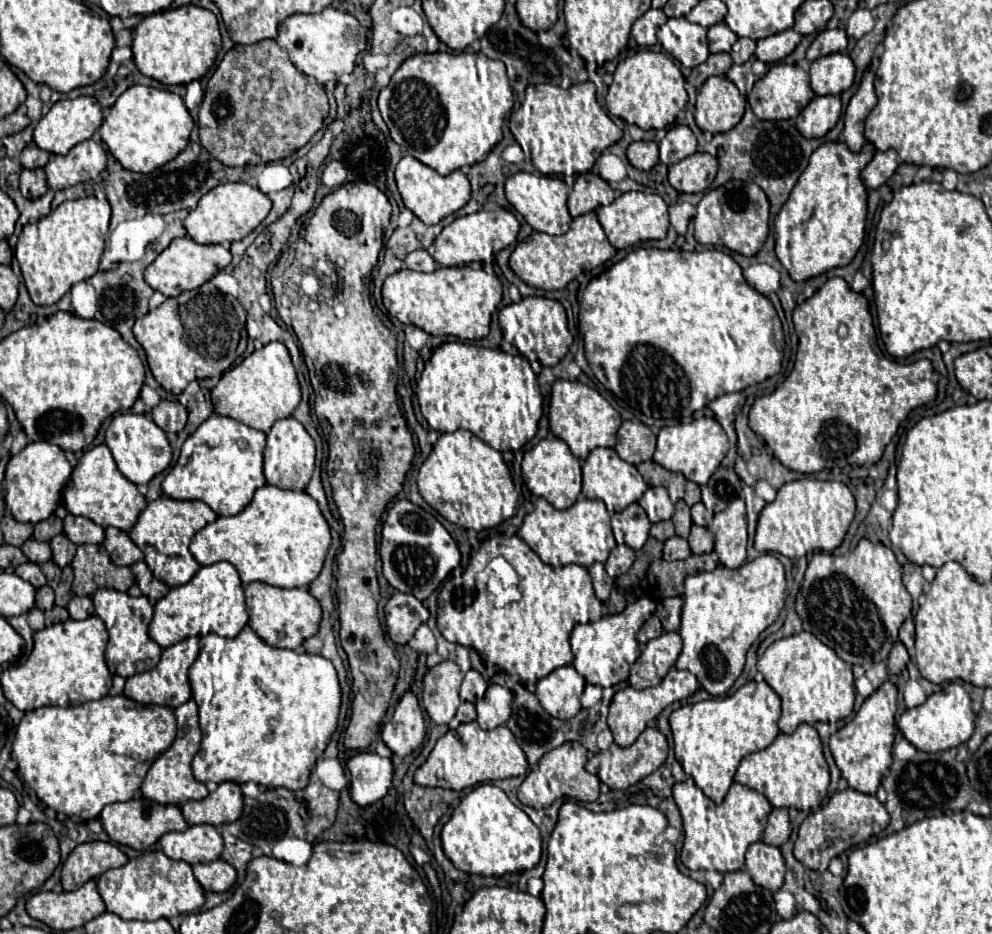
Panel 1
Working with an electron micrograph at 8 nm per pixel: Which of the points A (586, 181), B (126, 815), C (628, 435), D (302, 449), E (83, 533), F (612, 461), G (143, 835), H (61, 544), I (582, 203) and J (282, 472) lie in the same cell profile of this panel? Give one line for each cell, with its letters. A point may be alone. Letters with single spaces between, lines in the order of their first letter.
A I
B G
C
D J
E
F
H

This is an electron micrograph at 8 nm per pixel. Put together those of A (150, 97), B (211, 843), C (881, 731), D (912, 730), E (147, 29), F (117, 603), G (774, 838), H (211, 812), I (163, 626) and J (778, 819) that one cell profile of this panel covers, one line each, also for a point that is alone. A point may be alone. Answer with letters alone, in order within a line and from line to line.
A
B
C
D
E
F
G J
H
I

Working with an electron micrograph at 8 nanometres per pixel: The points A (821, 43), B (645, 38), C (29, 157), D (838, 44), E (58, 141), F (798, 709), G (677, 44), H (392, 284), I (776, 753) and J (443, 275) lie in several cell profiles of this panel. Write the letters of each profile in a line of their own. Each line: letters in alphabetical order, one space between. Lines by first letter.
A D
B
C
E
F
G
H J
I

